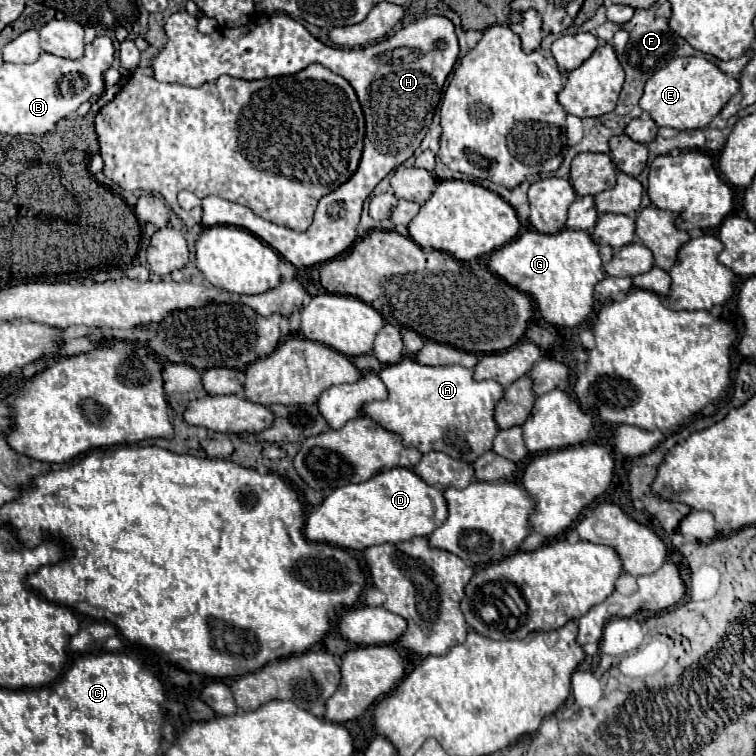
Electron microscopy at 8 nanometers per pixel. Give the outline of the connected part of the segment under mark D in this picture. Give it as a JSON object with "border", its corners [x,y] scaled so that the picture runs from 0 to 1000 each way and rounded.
{"border":[[[521,618],[500,626],[489,636],[463,639],[442,647],[421,673],[415,673],[402,694],[410,716],[429,716],[455,726],[487,726],[505,718],[529,718],[548,710],[566,710],[587,694],[593,684],[593,663],[587,647],[561,639],[545,620]]]}

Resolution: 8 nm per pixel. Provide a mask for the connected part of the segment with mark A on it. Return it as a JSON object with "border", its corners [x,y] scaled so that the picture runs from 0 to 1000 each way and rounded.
{"border":[[[537,472],[524,483],[513,483],[500,493],[513,512],[511,530],[481,536],[481,549],[500,557],[508,567],[532,575],[534,589],[550,591],[558,599],[585,597],[598,607],[630,610],[651,594],[651,583],[661,570],[653,557],[656,533],[667,525],[667,512],[656,504],[630,504],[627,491],[593,483],[566,485]]]}

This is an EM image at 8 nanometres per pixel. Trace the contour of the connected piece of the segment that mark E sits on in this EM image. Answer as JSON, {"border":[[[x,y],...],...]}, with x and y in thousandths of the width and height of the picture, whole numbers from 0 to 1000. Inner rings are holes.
{"border":[[[894,75],[878,91],[865,97],[847,131],[847,142],[862,152],[870,168],[892,168],[897,173],[929,171],[955,147],[968,126],[979,120],[979,110],[952,94],[942,81],[931,75]]]}

